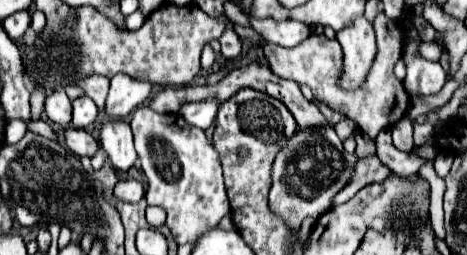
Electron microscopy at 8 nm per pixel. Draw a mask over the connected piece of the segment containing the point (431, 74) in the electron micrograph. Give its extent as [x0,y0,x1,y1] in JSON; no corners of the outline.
[401,20,447,94]

